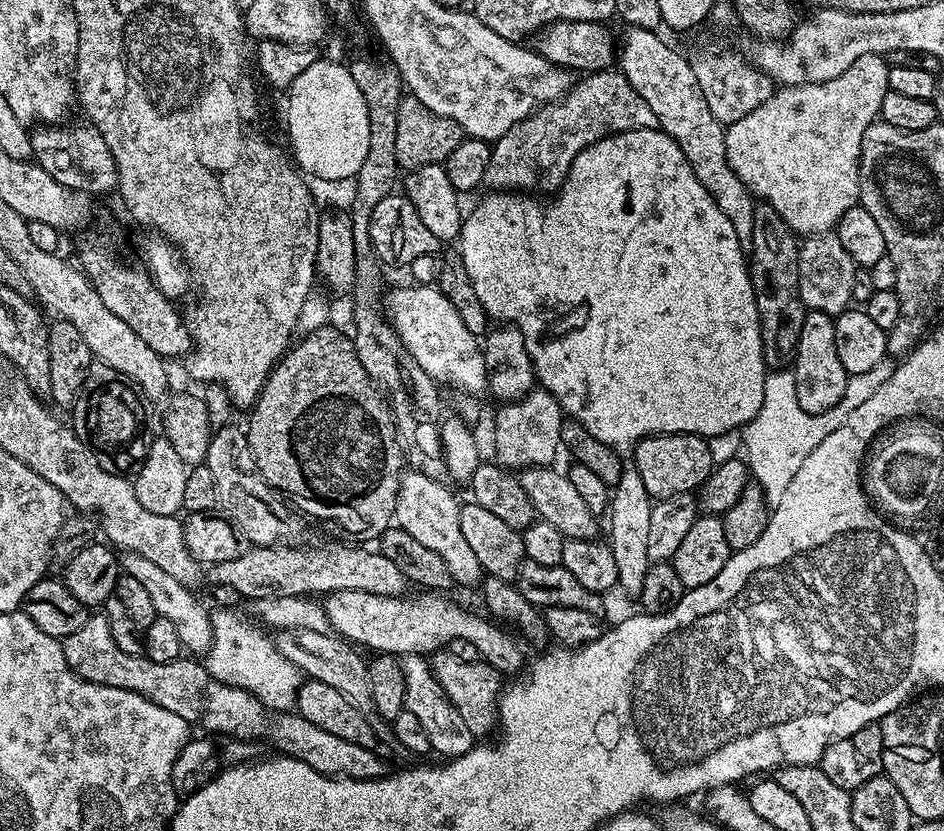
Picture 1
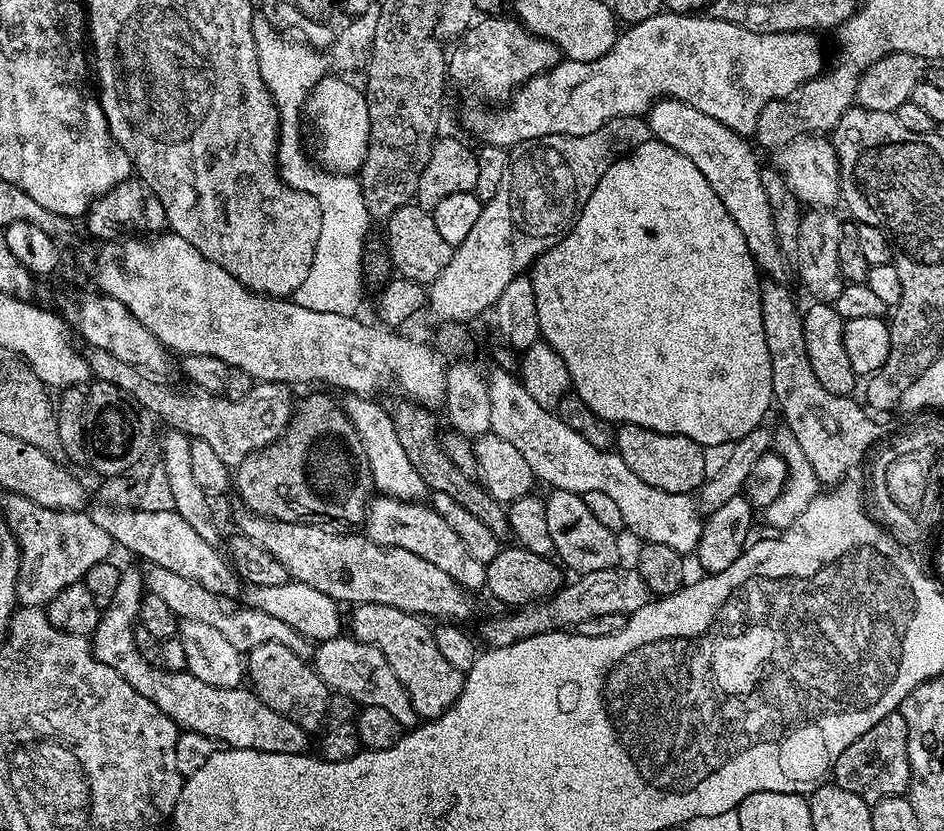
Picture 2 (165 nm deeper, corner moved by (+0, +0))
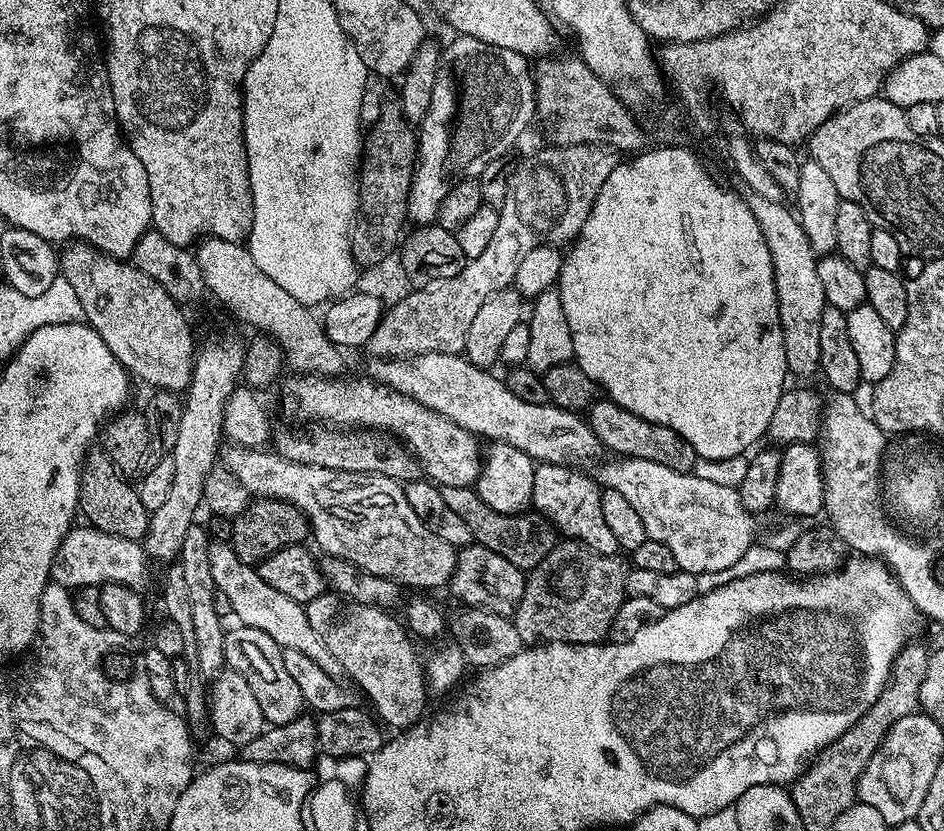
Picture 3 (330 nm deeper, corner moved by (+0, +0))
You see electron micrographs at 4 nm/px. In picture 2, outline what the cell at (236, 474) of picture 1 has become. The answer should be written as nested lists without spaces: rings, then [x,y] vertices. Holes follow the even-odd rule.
[[[240,510],[235,513],[235,523],[240,524],[239,531],[248,536],[262,550],[270,550],[282,566],[286,566],[291,579],[302,582],[306,586],[314,586],[314,590],[322,590],[330,598],[344,606],[357,604],[381,604],[382,606],[394,606],[403,612],[410,612],[414,616],[429,618],[428,616],[440,616],[436,618],[451,618],[456,622],[465,622],[472,616],[472,600],[469,593],[450,574],[438,570],[426,558],[418,558],[418,554],[410,554],[410,550],[402,550],[394,546],[382,547],[368,539],[367,535],[347,536],[347,531],[331,532],[316,522],[293,522],[291,520],[272,520],[269,516],[260,516],[256,512]]]

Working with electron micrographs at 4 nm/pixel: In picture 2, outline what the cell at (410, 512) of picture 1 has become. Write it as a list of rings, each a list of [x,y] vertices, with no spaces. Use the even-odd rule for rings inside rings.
[[[347,395],[342,402],[344,412],[351,420],[356,433],[359,434],[361,453],[372,476],[373,489],[385,496],[393,496],[400,500],[420,500],[428,492],[424,479],[414,469],[398,439],[397,428],[394,426],[391,411],[374,402],[371,397]]]

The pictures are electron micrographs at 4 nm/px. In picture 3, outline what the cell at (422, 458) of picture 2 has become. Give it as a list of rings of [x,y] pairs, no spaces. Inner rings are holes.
[[[475,487],[470,488],[440,488],[440,497],[470,526],[470,534],[475,543],[486,546],[486,550],[494,550],[494,554],[502,554],[506,562],[514,562],[522,570],[530,570],[550,554],[552,547],[558,542],[558,533],[552,523],[532,510],[527,514],[498,514],[498,510],[490,510],[486,502],[476,493]]]

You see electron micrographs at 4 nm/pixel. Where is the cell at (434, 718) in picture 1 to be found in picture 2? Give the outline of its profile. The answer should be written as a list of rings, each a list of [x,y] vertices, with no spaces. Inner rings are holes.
[[[341,634],[321,640],[315,645],[314,667],[322,682],[333,693],[349,696],[360,706],[382,706],[398,718],[401,729],[411,730],[417,727],[418,717],[414,706],[410,702],[410,694],[398,682],[398,674],[390,670],[390,662],[372,644],[364,644],[361,640],[348,634]]]

